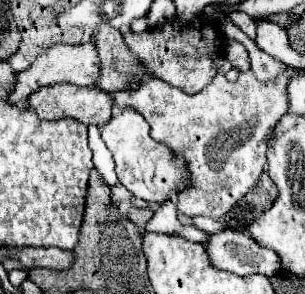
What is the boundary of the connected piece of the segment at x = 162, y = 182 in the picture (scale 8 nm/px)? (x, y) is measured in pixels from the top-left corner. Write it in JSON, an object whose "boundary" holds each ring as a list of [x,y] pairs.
{"boundary":[[[125,109],[121,115],[115,115],[103,129],[101,137],[115,157],[115,171],[121,185],[131,191],[135,197],[147,203],[163,203],[173,199],[177,193],[187,189],[189,169],[185,159],[173,153],[167,145],[157,143],[149,135],[149,125],[143,117],[135,117],[133,109]]]}

